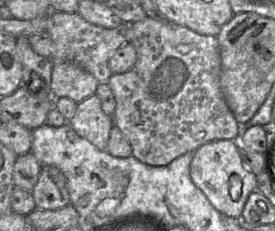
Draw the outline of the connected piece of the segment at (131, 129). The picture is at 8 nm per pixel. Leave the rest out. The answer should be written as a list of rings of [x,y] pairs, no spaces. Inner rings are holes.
[[[150,17],[130,24],[128,41],[137,53],[134,67],[108,80],[116,101],[113,114],[116,125],[130,143],[133,156],[151,166],[167,166],[187,152],[195,152],[202,145],[215,140],[237,140],[242,126],[236,121],[220,88],[221,56],[218,39]]]

